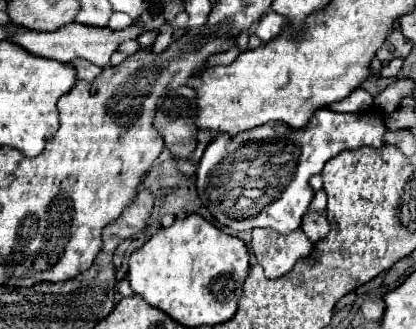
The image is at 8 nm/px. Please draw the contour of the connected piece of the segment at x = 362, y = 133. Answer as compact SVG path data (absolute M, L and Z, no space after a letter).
M318 109L304 129L274 121L238 135L220 133L206 147L198 163L198 195L208 211L234 231L266 227L288 235L300 227L302 215L314 197L310 177L318 175L324 163L344 149L358 149L364 145L382 149L386 145L386 133L384 113L378 109L368 109L364 113Z

